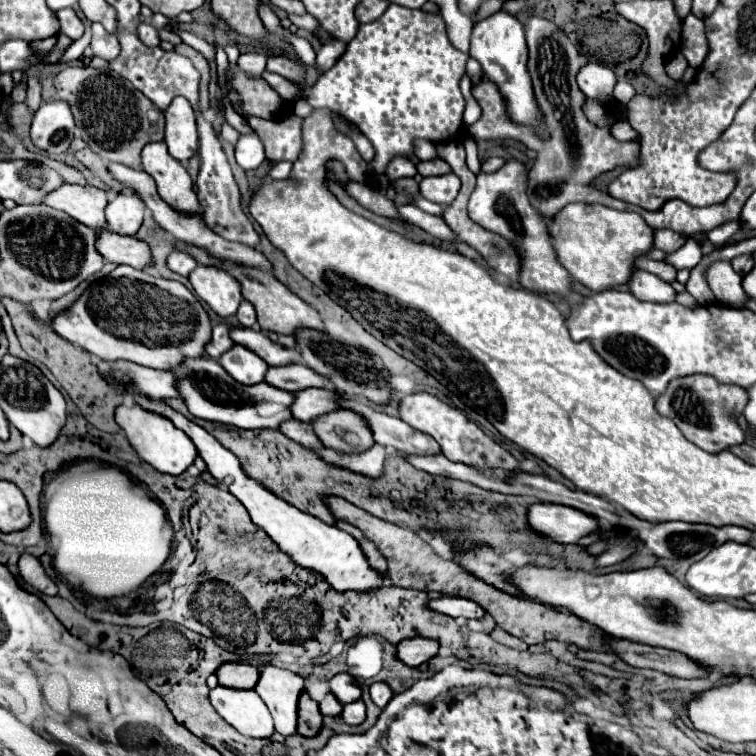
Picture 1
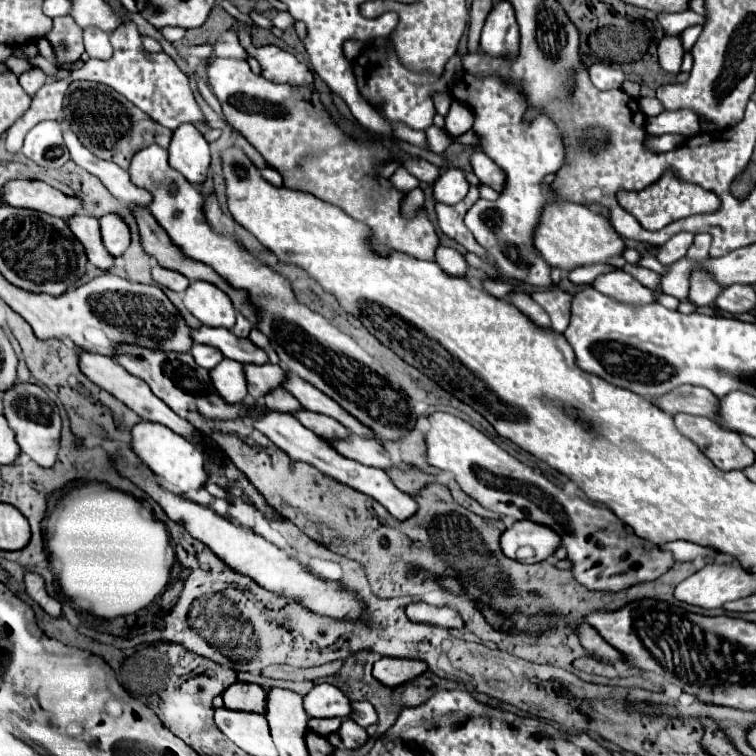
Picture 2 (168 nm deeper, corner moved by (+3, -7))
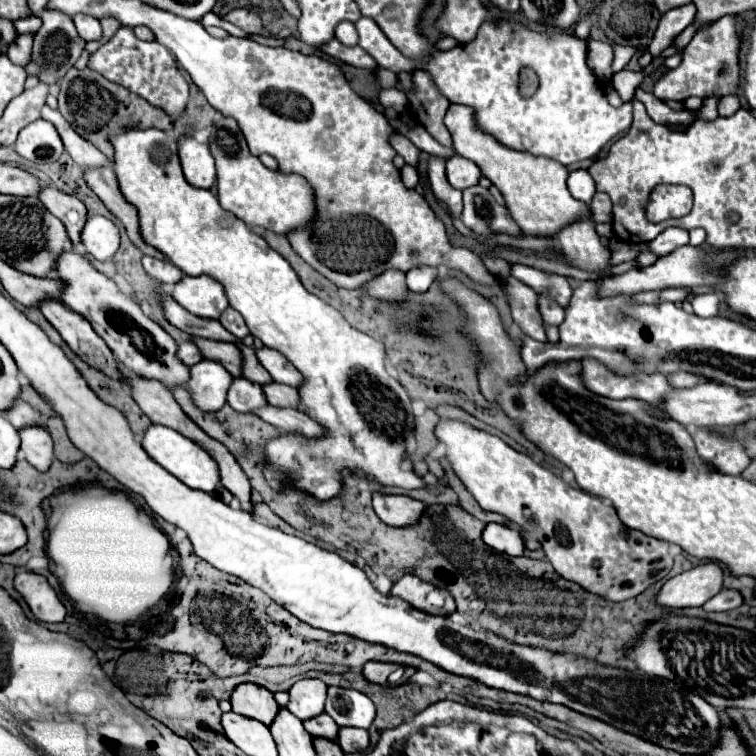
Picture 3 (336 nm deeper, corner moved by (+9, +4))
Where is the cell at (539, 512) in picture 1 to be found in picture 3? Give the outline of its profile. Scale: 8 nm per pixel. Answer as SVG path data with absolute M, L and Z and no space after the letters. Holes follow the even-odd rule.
M486 524L482 532L482 540L488 546L492 546L496 552L502 552L508 556L522 556L526 550L518 530L502 526L502 524Z

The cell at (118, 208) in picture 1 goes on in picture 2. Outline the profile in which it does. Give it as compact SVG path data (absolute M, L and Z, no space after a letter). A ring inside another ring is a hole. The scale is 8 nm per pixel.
M108 213L100 219L102 241L114 257L120 257L130 245L130 227L118 213Z

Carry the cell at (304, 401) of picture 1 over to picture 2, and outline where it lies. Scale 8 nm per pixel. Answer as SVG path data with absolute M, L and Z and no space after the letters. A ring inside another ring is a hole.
M278 389L278 391L270 391L266 397L264 397L264 403L266 407L274 409L274 411L280 411L280 413L294 413L294 411L300 411L304 409L298 399L294 399L286 389Z

